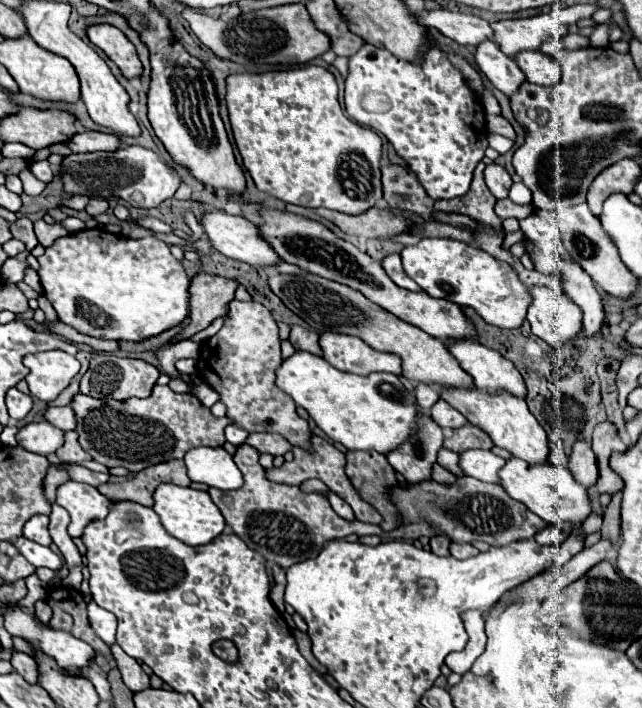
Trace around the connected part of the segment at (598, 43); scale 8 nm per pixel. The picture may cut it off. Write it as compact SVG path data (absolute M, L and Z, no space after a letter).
M606 23L599 24L589 38L591 46L596 48L608 48L610 45L608 25Z

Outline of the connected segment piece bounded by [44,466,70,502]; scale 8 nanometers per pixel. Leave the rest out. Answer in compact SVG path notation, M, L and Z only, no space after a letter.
M50 466L48 468L48 474L46 474L46 482L44 482L44 492L48 494L48 500L54 502L54 494L56 494L56 488L62 486L64 482L68 482L70 476L66 470L62 468L56 468L56 466Z

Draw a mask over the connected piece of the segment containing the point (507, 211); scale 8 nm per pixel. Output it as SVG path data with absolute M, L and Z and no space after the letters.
M504 198L504 200L498 200L495 205L495 212L500 220L506 220L506 218L516 218L516 220L522 220L526 216L530 216L534 212L534 206L518 206L514 204L512 200Z

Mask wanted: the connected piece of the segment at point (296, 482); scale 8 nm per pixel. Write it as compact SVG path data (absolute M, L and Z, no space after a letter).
M312 436L312 446L314 446L314 452L306 452L306 450L300 450L300 448L292 448L292 454L294 454L294 460L292 462L286 462L284 466L280 468L270 468L266 470L266 478L270 482L276 482L276 484L288 484L288 486L300 486L306 478L320 478L334 494L338 494L342 500L346 500L350 504L350 508L354 510L356 514L356 520L360 522L370 522L370 524L380 524L382 518L380 514L376 514L376 510L372 510L372 506L368 506L368 502L364 502L354 486L348 482L348 476L344 474L344 454L340 450L336 450L330 442L326 442L324 438L320 436Z

